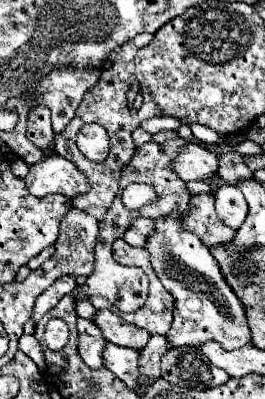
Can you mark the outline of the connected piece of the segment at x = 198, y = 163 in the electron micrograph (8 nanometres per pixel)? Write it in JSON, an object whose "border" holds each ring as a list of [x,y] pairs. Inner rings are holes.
{"border":[[[190,143],[178,155],[178,161],[174,163],[174,171],[184,181],[196,181],[196,179],[214,177],[218,173],[218,165],[220,165],[218,153],[210,153],[198,143]]]}

